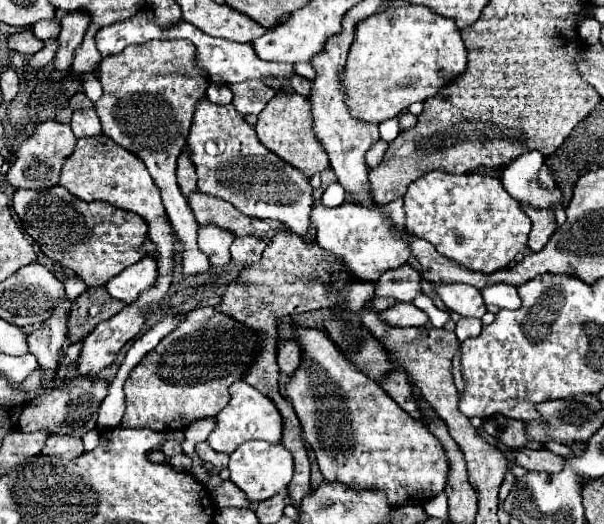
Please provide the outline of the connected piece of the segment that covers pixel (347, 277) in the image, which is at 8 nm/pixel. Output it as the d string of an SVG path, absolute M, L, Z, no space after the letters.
M277 234L273 242L265 248L265 254L261 256L261 266L249 266L249 270L241 270L241 274L227 286L221 302L215 306L215 310L227 314L229 318L245 324L257 334L259 340L259 350L255 354L253 366L243 374L243 380L257 388L261 394L265 394L279 410L283 418L283 436L281 444L291 450L295 458L295 474L293 482L289 484L289 498L293 506L299 506L305 494L311 492L309 484L309 456L301 438L301 426L297 420L297 414L293 406L279 394L279 366L276 362L277 350L277 330L275 320L281 316L281 312L309 312L309 310L319 310L319 308L331 308L331 306L341 306L341 310L347 310L347 286L355 282L353 274L345 270L345 264L339 258L333 258L327 250L321 246L305 244L301 236L297 234Z

